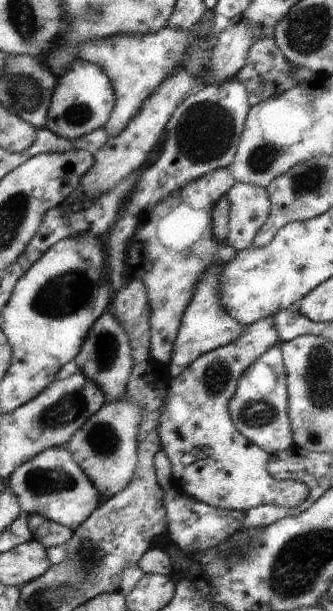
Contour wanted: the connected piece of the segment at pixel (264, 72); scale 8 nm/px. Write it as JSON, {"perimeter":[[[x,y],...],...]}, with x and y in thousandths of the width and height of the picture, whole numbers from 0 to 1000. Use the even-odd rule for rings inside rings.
{"perimeter":[[[820,59],[784,61],[757,72],[745,105],[706,128],[736,137],[751,173],[832,160],[892,137],[874,128],[880,106],[850,92]]]}

